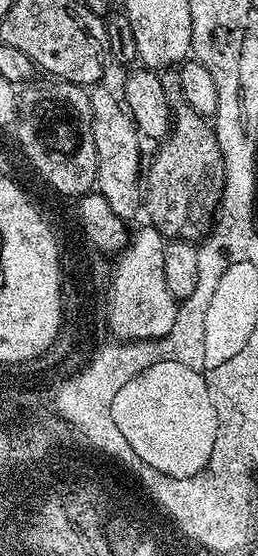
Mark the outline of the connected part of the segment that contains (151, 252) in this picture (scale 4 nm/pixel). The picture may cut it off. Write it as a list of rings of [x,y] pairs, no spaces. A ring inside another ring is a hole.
[[[145,225],[131,234],[130,241],[117,256],[114,276],[108,279],[108,298],[104,303],[104,320],[115,340],[156,340],[164,338],[173,322],[179,304],[168,293],[164,282],[164,249],[167,240],[153,227]]]

